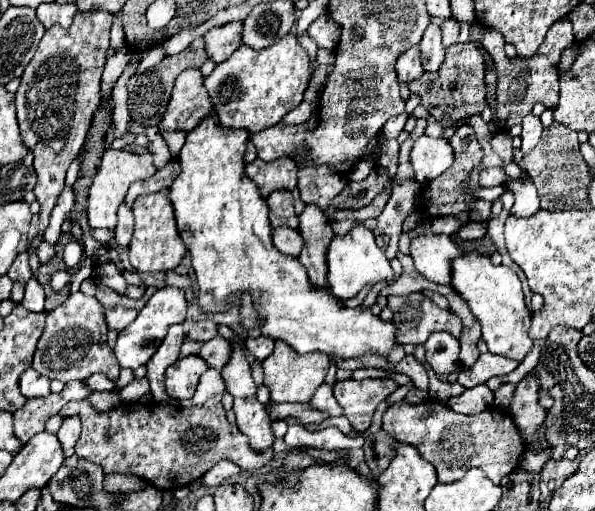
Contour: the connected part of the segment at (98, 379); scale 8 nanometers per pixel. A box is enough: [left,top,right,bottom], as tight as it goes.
[84,374,114,390]

